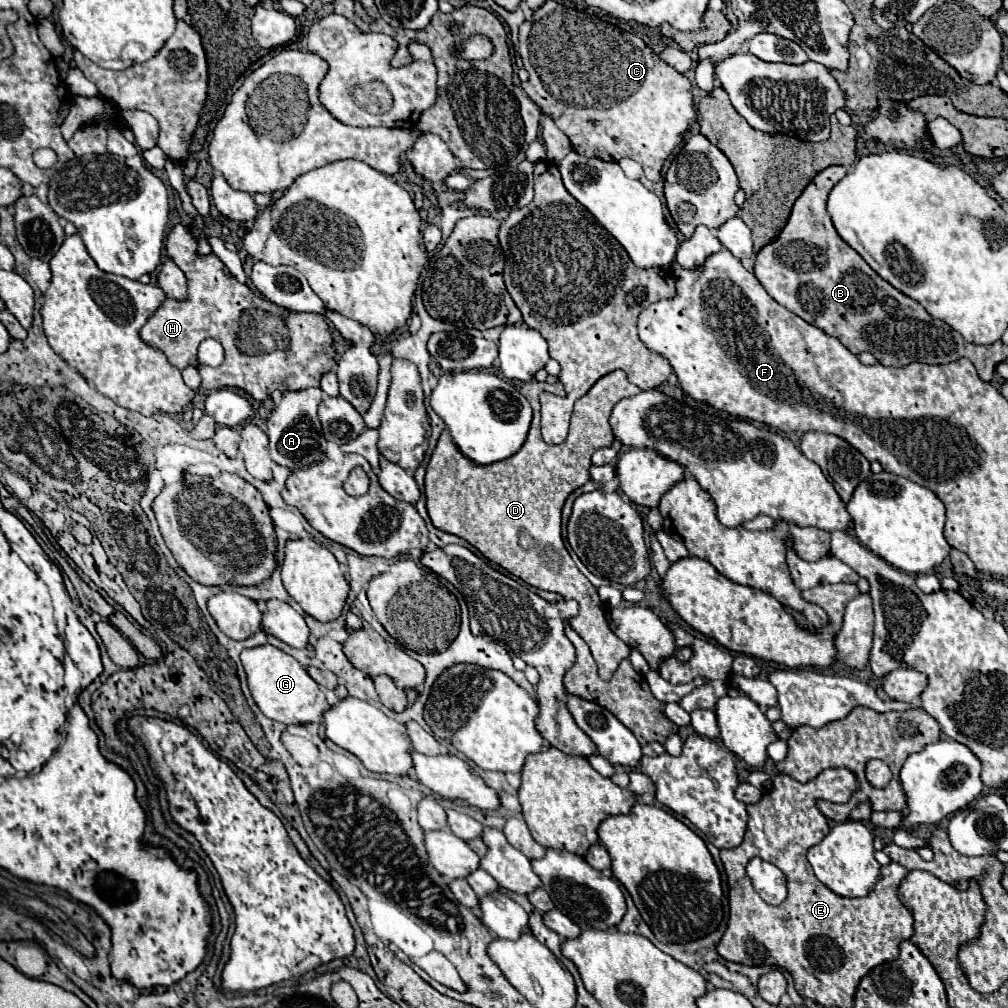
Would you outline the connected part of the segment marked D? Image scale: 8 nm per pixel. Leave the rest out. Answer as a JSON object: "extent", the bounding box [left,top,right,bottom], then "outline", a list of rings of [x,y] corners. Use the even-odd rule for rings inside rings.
{"extent":[426,370,640,680],"outline":[[[614,370],[602,376],[582,398],[576,400],[570,432],[564,444],[548,446],[540,436],[540,394],[554,392],[565,396],[560,382],[548,384],[530,380],[524,382],[520,392],[534,408],[532,426],[524,446],[506,460],[494,464],[476,464],[466,458],[450,432],[444,430],[430,458],[426,472],[426,506],[432,524],[444,532],[456,534],[478,548],[488,560],[496,562],[510,574],[540,588],[558,592],[564,598],[574,598],[580,604],[580,614],[570,620],[570,626],[586,640],[590,652],[598,664],[602,680],[610,680],[620,660],[630,656],[630,646],[616,638],[604,618],[604,604],[598,598],[596,588],[574,566],[562,536],[560,536],[560,512],[572,490],[590,480],[592,454],[598,448],[610,446],[614,440],[610,426],[610,412],[616,402],[640,392],[638,386],[626,380],[622,370]]]}

